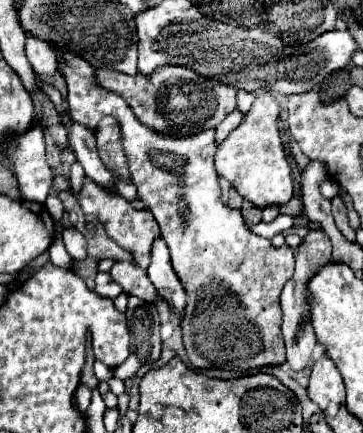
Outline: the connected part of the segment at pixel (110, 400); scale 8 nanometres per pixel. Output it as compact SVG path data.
M99 382L97 390L101 392L101 396L103 396L103 400L105 400L105 406L107 406L107 408L115 408L115 406L117 406L117 396L109 390L107 382Z

